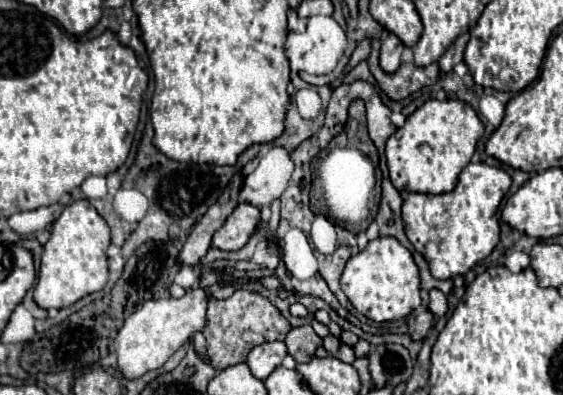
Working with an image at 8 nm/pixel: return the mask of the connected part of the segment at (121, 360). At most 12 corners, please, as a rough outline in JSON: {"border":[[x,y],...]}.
{"border":[[202,288],[146,300],[114,344],[140,378],[206,326]]}

